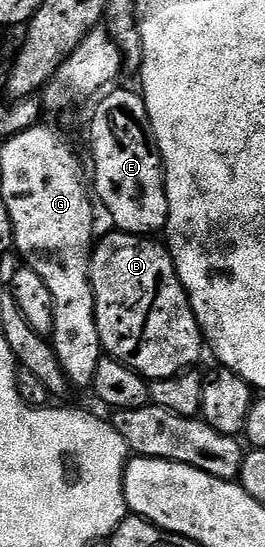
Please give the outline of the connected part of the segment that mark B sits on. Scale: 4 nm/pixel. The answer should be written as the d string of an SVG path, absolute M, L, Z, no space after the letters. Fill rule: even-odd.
M113 233L103 242L101 239L90 255L90 283L94 289L96 328L100 332L103 351L147 380L171 378L197 367L202 350L204 354L202 329L180 284L169 249L161 241L154 242L158 240L146 236Z

